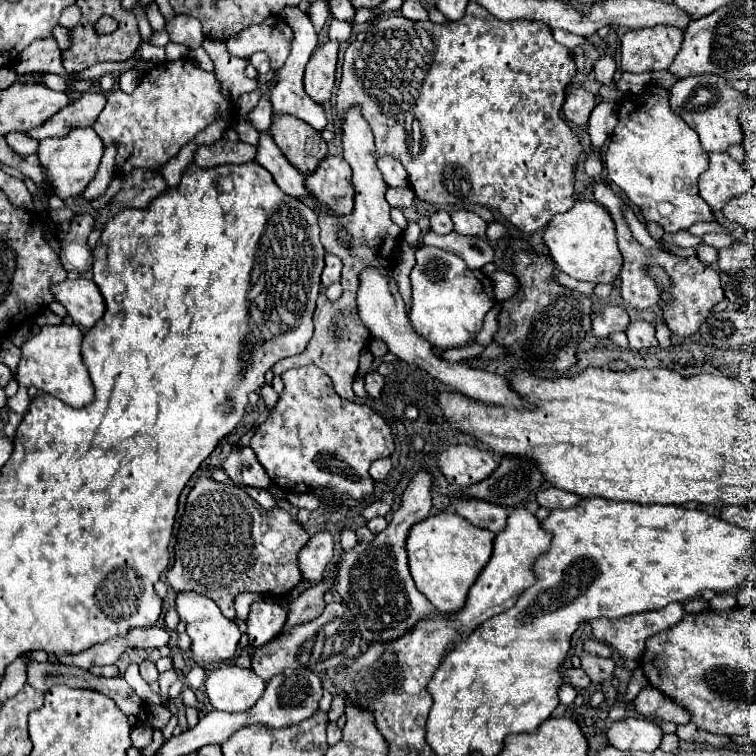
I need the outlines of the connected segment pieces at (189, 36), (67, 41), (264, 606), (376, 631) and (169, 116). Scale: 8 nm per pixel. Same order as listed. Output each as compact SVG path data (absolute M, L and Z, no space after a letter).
M175 17L173 21L165 23L165 31L169 33L171 41L185 45L187 49L197 49L203 43L203 31L201 31L201 23L191 19L191 17Z
M61 25L53 30L53 36L57 39L57 45L61 51L67 51L71 47L71 31L73 29L65 29Z
M257 601L247 617L247 637L251 647L261 647L275 639L287 621L287 609L273 601Z
M421 469L407 485L399 509L393 513L387 529L377 535L371 543L359 543L353 551L343 551L337 563L337 593L351 605L355 619L359 619L361 635L365 643L373 641L395 641L415 627L415 623L427 615L445 617L437 611L423 593L417 591L409 573L407 559L407 537L415 523L427 519L431 513L431 475Z
M177 59L163 61L145 73L139 87L131 95L121 89L113 89L109 93L109 103L97 117L93 129L105 145L113 141L117 143L119 173L129 173L135 167L151 169L165 165L183 145L187 145L219 117L225 117L227 123L231 123L233 113L235 107L223 95L215 73L203 71L191 59Z

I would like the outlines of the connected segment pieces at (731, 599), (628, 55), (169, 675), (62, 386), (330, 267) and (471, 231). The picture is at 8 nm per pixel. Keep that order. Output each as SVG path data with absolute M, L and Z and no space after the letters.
M717 593L717 595L709 601L709 607L711 607L713 611L723 611L723 609L731 611L731 607L737 607L737 599L735 599L735 595L731 595L731 593Z
M655 25L627 31L621 39L621 69L629 73L669 69L683 41L683 29Z
M175 669L165 671L165 673L161 673L161 675L159 675L159 695L165 699L165 701L163 701L165 705L169 703L169 695L167 695L167 693L169 693L169 687L171 687L173 683L177 681L177 677L179 677L179 675L177 675L177 671L175 671Z
M65 323L45 325L39 329L37 335L27 339L21 347L23 355L21 355L15 376L19 389L14 398L8 399L8 407L25 415L31 401L27 395L27 387L31 387L31 385L45 391L45 393L51 393L53 397L61 399L69 407L77 409L77 407L89 405L93 401L95 387L93 387L93 381L91 381L89 371L87 371L83 357L81 357L81 343L83 343L81 329L77 325L65 325Z
M325 255L325 269L323 269L323 273L321 273L321 285L327 287L327 285L339 281L341 269L343 269L343 263L341 263L339 257L335 257L335 255Z
M453 211L451 219L455 223L455 231L459 235L477 235L477 237L485 237L487 231L487 223L471 211Z

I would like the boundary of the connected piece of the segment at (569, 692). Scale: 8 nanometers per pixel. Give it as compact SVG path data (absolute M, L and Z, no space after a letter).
M563 683L563 685L559 687L559 699L561 699L561 703L571 705L571 703L573 703L573 699L575 699L575 695L577 695L577 689L575 689L573 685Z

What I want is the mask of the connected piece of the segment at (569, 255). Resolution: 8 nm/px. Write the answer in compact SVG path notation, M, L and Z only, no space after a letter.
M575 201L571 211L555 215L545 229L543 241L557 269L577 281L613 283L623 267L623 257L617 247L615 223L609 211L595 201Z

